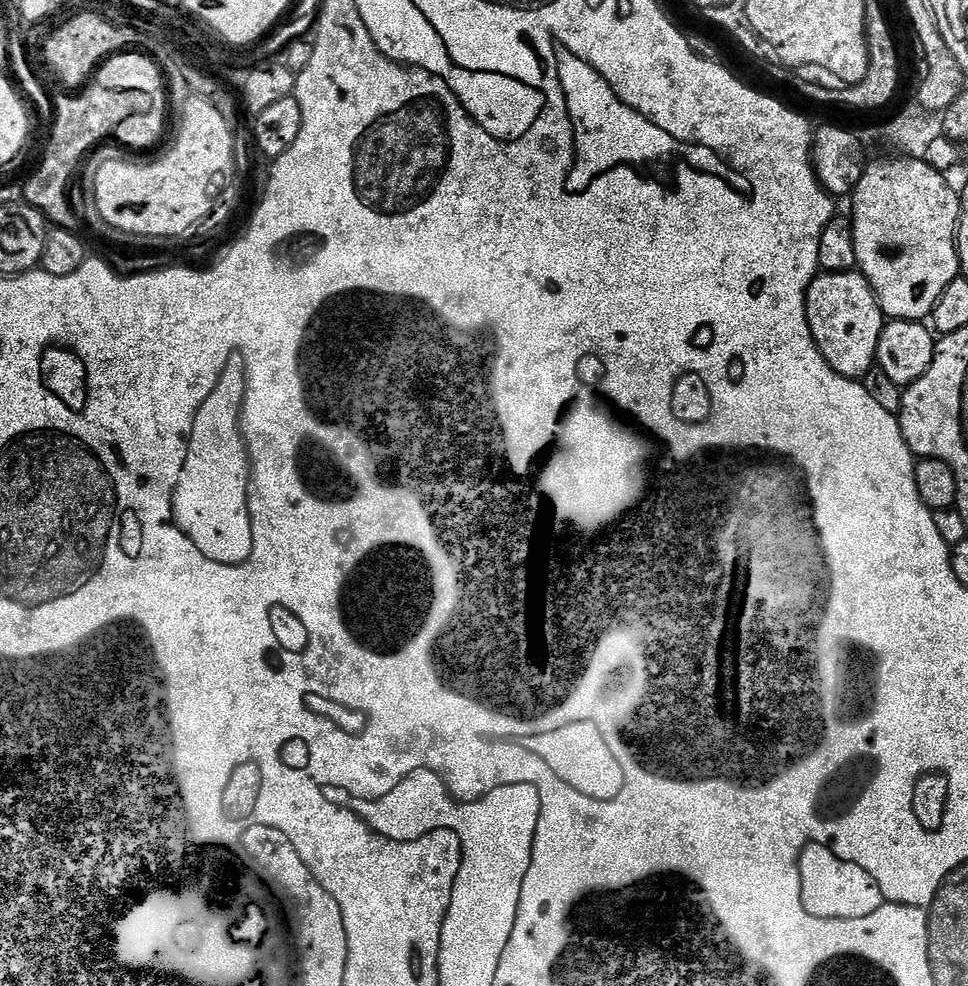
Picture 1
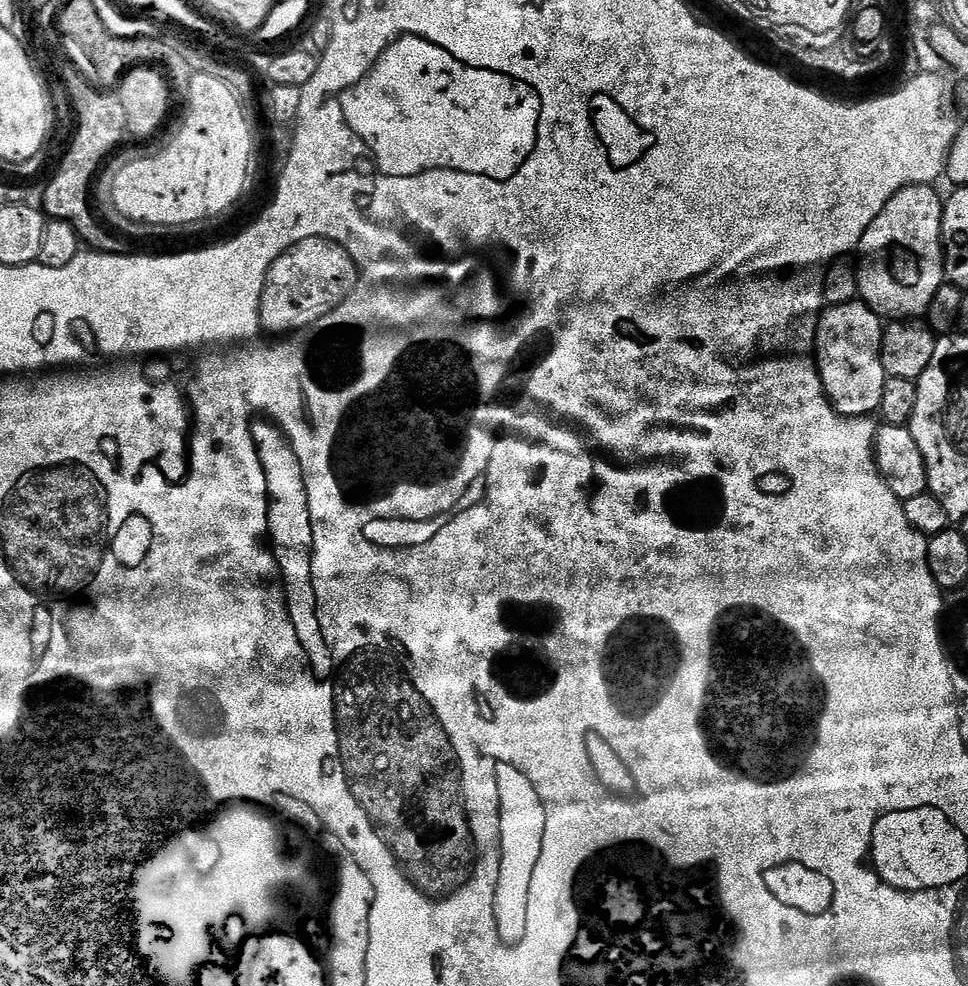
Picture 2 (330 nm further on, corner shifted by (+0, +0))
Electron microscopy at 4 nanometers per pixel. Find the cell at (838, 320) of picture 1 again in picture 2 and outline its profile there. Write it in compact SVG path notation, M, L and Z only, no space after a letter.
M859 299L845 304L834 304L825 307L820 313L820 321L816 327L816 369L820 371L820 381L832 408L843 416L872 416L879 413L882 402L882 390L886 373L882 366L882 338L884 328L880 324L881 317L873 309Z

